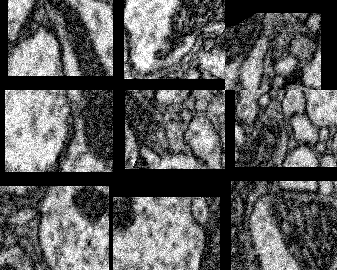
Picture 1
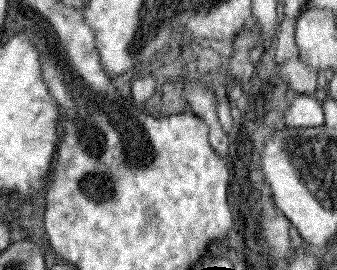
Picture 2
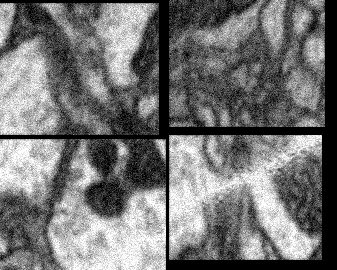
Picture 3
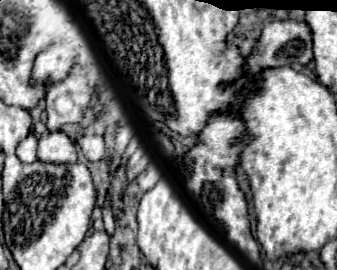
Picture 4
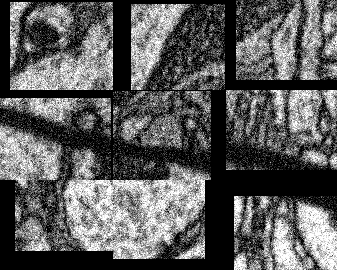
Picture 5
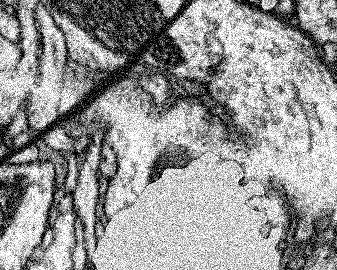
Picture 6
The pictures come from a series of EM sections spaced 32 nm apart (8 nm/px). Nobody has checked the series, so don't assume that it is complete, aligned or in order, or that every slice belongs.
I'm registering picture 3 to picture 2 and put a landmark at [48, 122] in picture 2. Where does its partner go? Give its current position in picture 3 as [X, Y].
[51, 130]

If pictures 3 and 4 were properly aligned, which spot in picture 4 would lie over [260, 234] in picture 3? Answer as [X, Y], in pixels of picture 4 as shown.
[81, 248]

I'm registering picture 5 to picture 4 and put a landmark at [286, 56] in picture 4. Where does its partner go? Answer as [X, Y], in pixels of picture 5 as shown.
[48, 43]

